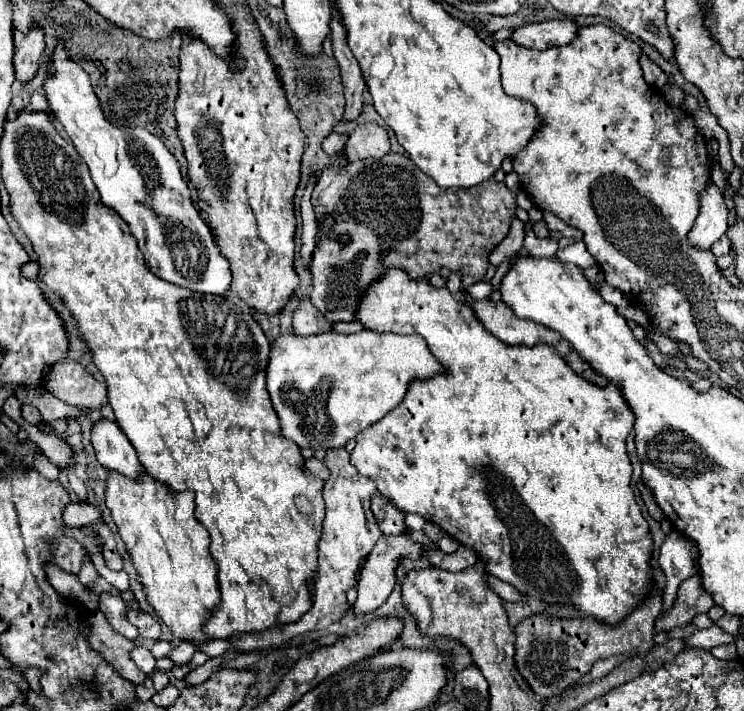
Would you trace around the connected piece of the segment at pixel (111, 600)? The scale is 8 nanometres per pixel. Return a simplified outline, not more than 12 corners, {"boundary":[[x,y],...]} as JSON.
{"boundary":[[102,594],[100,612],[118,634],[136,640],[120,596]]}

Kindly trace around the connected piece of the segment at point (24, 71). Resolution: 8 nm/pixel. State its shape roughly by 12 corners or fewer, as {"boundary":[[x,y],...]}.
{"boundary":[[34,22],[14,54],[18,82],[26,84],[44,54],[44,28]]}

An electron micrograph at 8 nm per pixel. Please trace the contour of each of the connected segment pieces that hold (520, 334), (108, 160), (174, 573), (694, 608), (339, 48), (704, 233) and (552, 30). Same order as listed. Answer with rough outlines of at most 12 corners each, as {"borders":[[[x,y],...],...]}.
{"borders":[[[470,300],[480,322],[506,344],[540,344],[538,324],[502,302]],[[62,38],[44,96],[150,270],[232,280],[176,158],[104,118]],[[108,470],[106,506],[174,638],[218,604],[194,492]],[[698,574],[686,578],[654,630],[686,626],[714,606]],[[334,14],[330,38],[344,82],[344,120],[358,118],[364,104],[364,78],[346,46],[344,28]],[[712,182],[688,232],[694,250],[710,250],[728,228],[728,208]],[[548,20],[516,28],[512,38],[526,48],[570,44],[574,20]]]}

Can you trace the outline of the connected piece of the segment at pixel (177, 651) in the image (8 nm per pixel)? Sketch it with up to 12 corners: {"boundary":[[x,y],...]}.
{"boundary":[[181,641],[167,657],[180,667],[192,659],[193,643]]}

